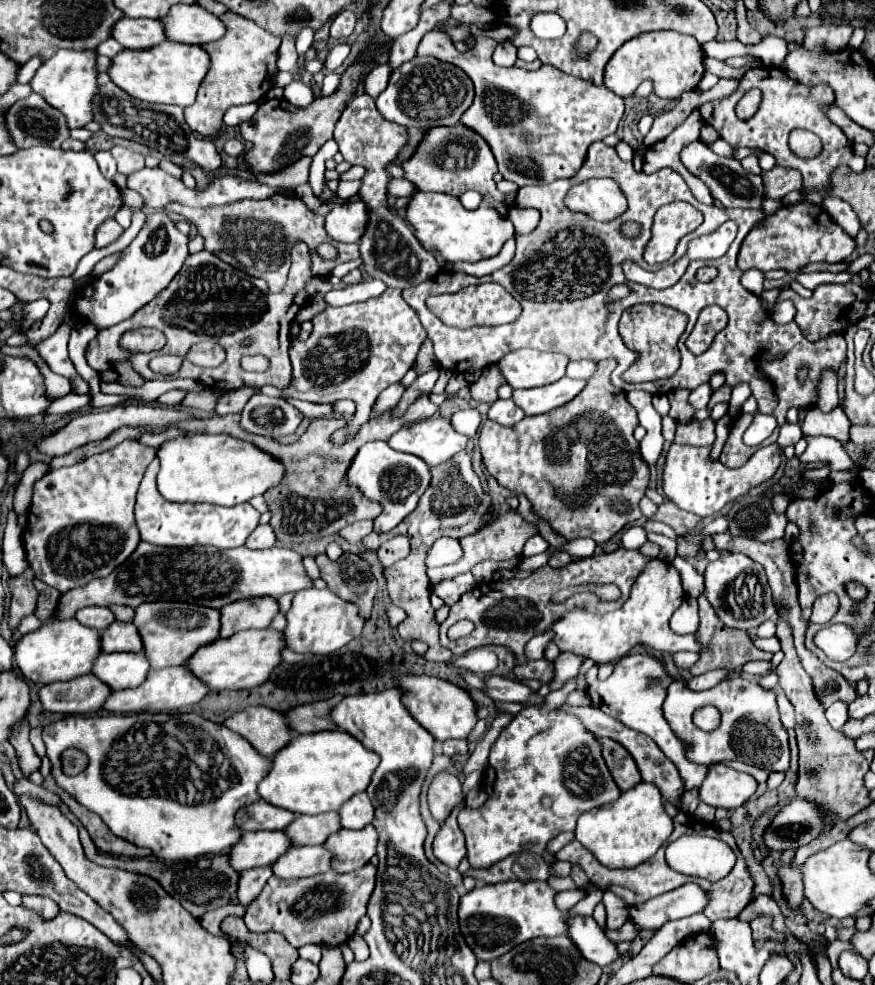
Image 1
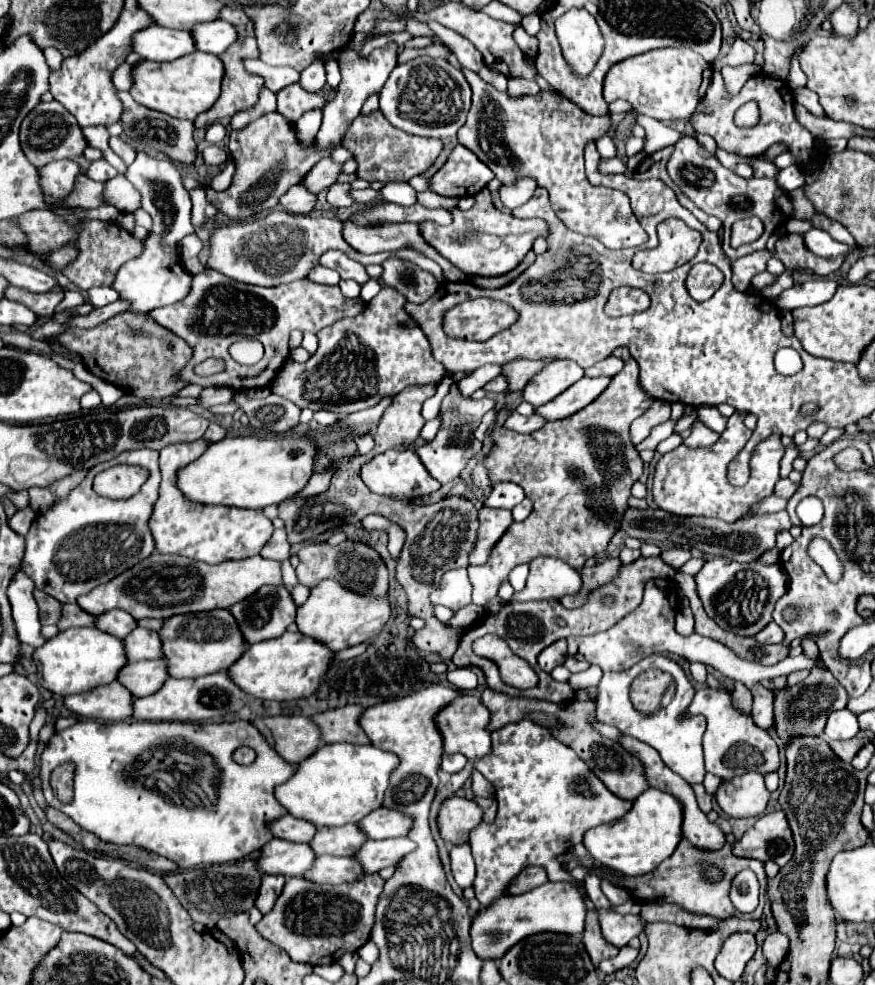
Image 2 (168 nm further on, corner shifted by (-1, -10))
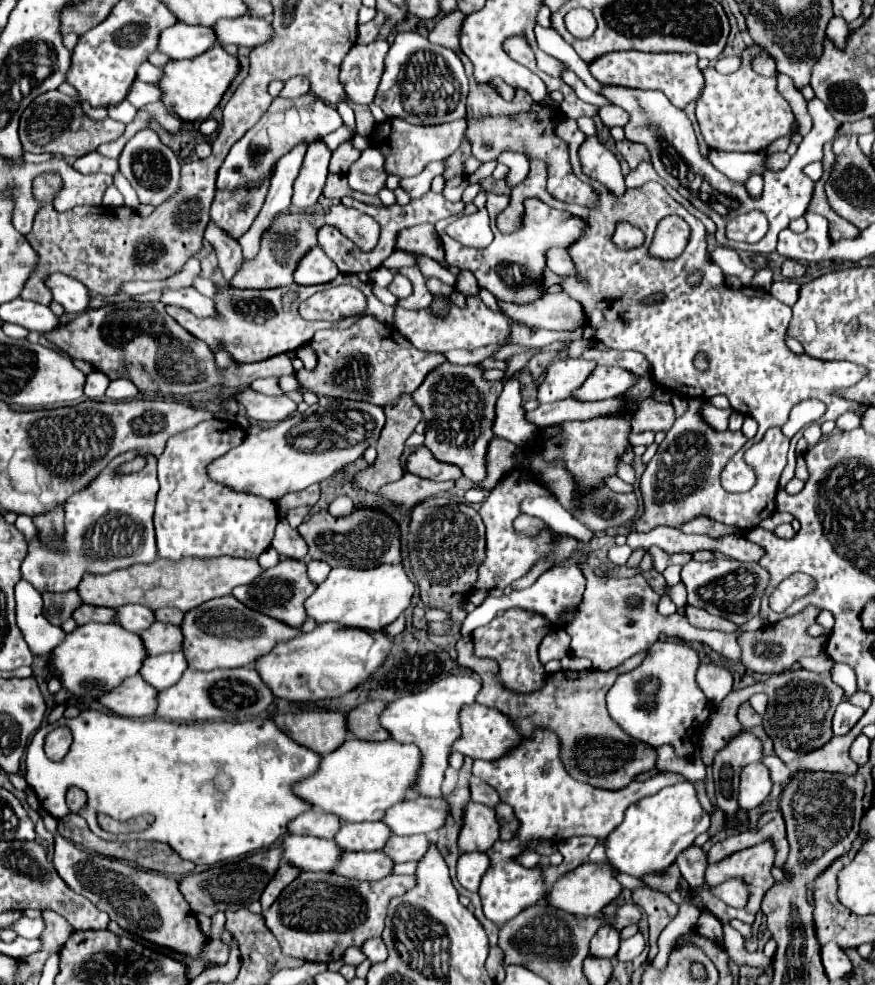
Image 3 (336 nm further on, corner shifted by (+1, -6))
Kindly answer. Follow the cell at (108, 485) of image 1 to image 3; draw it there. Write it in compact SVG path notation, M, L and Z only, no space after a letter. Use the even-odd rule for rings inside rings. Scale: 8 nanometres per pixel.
M130 450L126 454L120 454L98 474L90 486L78 490L78 494L70 496L66 500L66 518L64 518L64 536L62 536L62 550L50 550L42 544L40 534L34 536L34 542L28 544L28 556L22 562L22 578L28 580L38 592L68 592L76 590L84 574L108 574L118 568L128 568L132 564L150 564L158 558L156 552L156 538L154 538L154 526L152 526L152 516L154 516L154 504L156 504L156 494L158 494L158 478L156 478L156 458L152 454L146 456L146 468L128 474L128 476L116 476L116 468L124 464L126 460L136 458L136 450Z

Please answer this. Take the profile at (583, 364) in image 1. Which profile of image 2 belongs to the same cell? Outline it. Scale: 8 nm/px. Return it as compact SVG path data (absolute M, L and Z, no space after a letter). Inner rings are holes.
M606 358L606 360L600 360L600 362L596 362L594 366L590 366L590 368L586 368L584 372L586 372L586 376L616 376L620 370L624 368L624 360L620 360L620 358Z

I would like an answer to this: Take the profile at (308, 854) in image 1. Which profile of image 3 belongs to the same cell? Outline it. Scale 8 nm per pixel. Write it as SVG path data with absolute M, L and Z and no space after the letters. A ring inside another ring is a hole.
M362 852L362 854L342 854L342 862L332 870L334 874L342 874L352 880L380 880L390 874L392 860L382 852Z

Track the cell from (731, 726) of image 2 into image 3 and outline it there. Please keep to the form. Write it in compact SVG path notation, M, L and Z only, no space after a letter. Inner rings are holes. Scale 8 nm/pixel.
M748 730L736 734L724 748L714 756L714 784L716 784L716 804L726 812L726 828L732 828L732 820L738 812L734 796L738 790L738 776L744 766L760 762L764 758L762 740Z

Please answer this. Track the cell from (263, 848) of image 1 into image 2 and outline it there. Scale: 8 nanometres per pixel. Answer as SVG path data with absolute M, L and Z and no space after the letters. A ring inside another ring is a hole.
M274 838L262 848L260 870L264 870L264 874L302 876L312 868L314 858L316 854L308 844Z

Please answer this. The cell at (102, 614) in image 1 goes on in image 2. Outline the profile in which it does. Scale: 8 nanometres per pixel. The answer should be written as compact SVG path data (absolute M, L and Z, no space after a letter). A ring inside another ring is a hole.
M110 610L96 618L96 628L106 630L106 632L110 630L110 634L118 636L120 640L124 640L136 626L138 626L136 620L124 610Z

